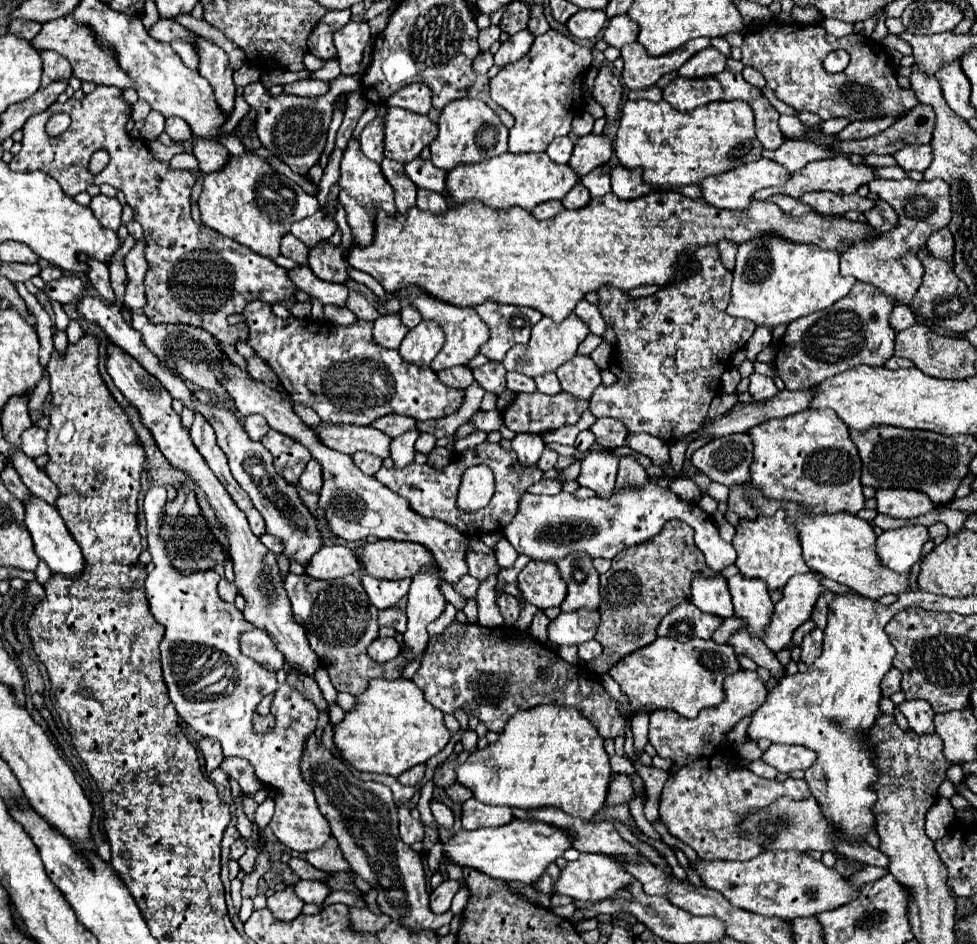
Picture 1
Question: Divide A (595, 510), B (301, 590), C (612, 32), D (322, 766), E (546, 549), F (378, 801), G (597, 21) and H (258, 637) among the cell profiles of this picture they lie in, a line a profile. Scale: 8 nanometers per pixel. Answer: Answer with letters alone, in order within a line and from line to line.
A E
B
C
D F
G
H

